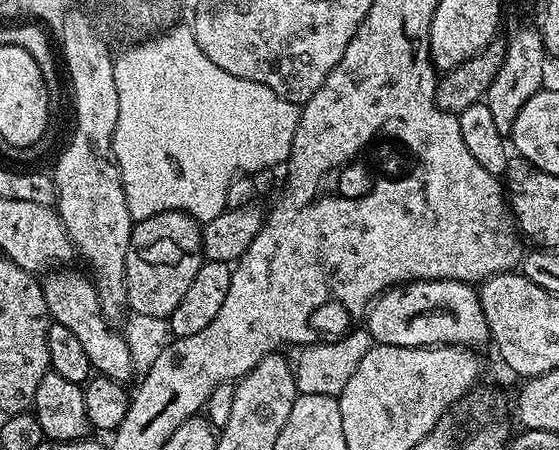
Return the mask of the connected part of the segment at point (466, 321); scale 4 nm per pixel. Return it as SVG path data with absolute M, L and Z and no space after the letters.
M454 280L402 282L399 286L391 286L368 307L366 329L373 343L382 346L480 348L490 338L477 287Z

